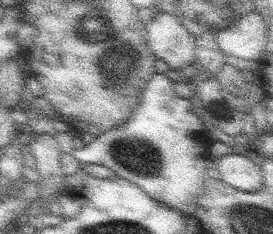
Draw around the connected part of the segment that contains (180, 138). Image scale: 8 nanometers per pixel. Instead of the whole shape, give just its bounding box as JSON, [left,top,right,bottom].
[69,74,211,216]

